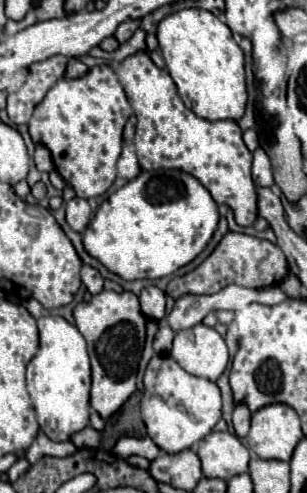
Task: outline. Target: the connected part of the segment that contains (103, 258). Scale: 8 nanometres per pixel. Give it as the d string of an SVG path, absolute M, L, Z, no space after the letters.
M179 169L143 171L97 207L83 231L83 247L107 271L125 281L161 279L205 249L217 221L217 205L195 177Z

